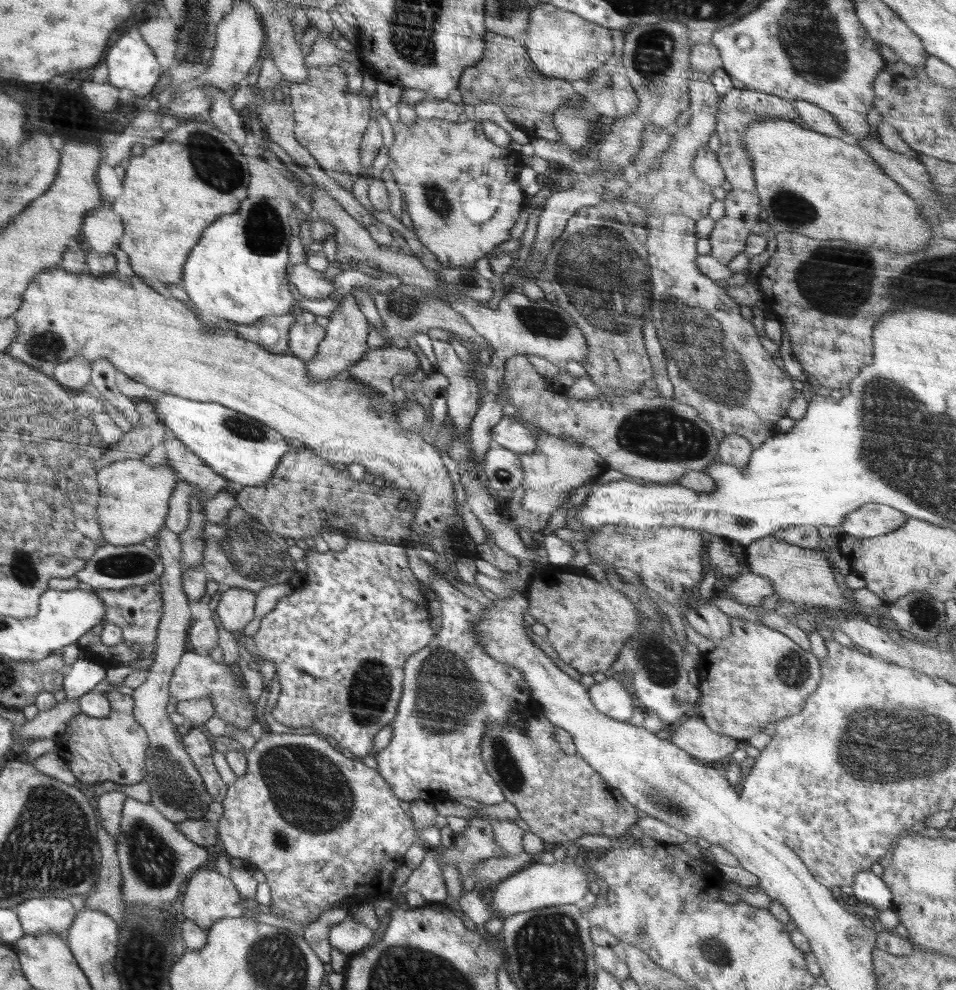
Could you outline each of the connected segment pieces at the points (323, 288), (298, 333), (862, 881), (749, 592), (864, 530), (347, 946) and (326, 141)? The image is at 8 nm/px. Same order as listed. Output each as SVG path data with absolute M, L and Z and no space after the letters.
M306 264L288 266L287 279L296 286L304 299L325 299L335 291L332 281L328 281L322 271L308 268Z
M298 322L290 327L288 353L304 361L310 361L317 354L317 348L325 337L326 329L316 323Z
M871 870L855 874L852 887L856 898L861 902L867 903L873 914L891 908L891 890Z
M750 572L729 582L719 582L717 585L730 600L752 607L758 607L762 605L764 599L772 597L774 595L772 587L769 578Z
M868 503L853 510L840 525L843 535L852 537L883 536L900 529L908 517L901 510L880 503Z
M350 916L334 925L328 937L330 947L338 949L348 957L362 951L376 935L376 931L362 923Z
M338 65L308 67L308 78L301 83L288 83L290 106L293 108L295 139L316 159L319 167L342 188L352 191L361 172L362 137L371 122L372 112L369 97L363 90L353 93L348 90L345 72Z

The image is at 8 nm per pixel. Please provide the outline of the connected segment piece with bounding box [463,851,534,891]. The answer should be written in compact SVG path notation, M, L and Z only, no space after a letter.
M522 851L519 855L511 857L492 857L487 860L481 860L475 864L475 870L471 870L473 874L463 881L463 891L472 890L478 880L487 878L493 885L505 878L512 876L514 873L530 866L534 862L534 854L528 854Z

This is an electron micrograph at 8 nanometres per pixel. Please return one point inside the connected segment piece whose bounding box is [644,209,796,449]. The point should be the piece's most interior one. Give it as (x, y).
(715, 360)

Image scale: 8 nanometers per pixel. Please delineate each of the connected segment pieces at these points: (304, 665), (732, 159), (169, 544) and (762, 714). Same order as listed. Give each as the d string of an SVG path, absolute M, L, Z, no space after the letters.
M354 541L346 545L342 551L329 550L328 552L307 551L305 554L306 571L305 583L299 589L294 589L292 594L278 600L274 608L259 622L256 634L253 634L254 644L260 650L264 660L272 660L276 664L275 674L280 683L280 695L276 706L272 709L272 718L284 726L290 728L302 728L302 726L312 726L317 734L324 734L324 738L330 736L334 742L338 742L338 749L350 750L360 756L374 756L371 749L374 743L374 737L379 730L391 724L396 716L397 706L403 691L404 665L406 659L415 652L422 650L434 636L430 627L431 615L429 611L429 600L422 592L423 583L421 583L410 570L408 566L408 557L406 556L404 544L390 543L368 543L363 541Z
M735 87L719 99L715 131L720 139L720 148L716 155L726 180L733 187L747 191L755 190L752 159L743 147L741 138L745 135L745 130L750 124L762 122L762 120L786 120L798 124L800 128L808 129L806 125L802 125L798 113L794 111L794 104L791 100L786 100L767 92L748 88L737 89Z
M163 527L154 539L160 555L164 572L160 575L160 587L163 599L162 616L157 626L155 638L154 662L148 671L146 680L134 689L131 695L135 699L134 717L143 725L150 740L147 751L147 776L150 782L150 804L157 808L166 820L174 823L185 820L204 819L204 813L212 797L207 793L204 781L198 769L182 744L183 737L177 732L177 726L168 718L166 704L170 700L169 682L174 669L178 666L181 656L186 652L189 628L194 618L191 615L189 602L183 592L183 577L181 572L182 543L172 530Z
M729 617L730 634L716 642L712 651L703 653L697 667L699 676L700 718L705 721L710 730L717 734L747 741L762 732L766 724L777 723L798 714L806 704L807 698L816 690L821 674L820 663L812 651L804 650L783 632L768 628L762 623L753 623L740 617Z

